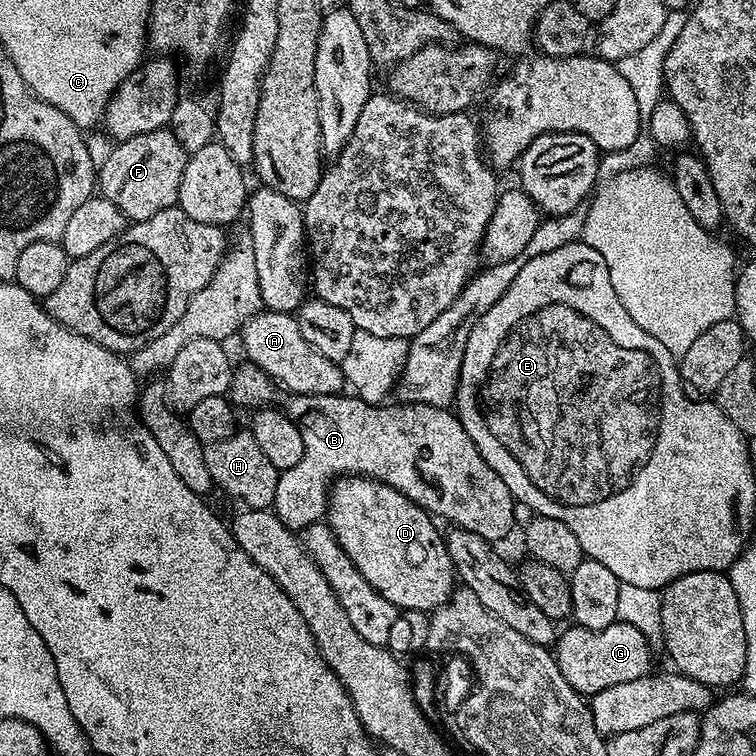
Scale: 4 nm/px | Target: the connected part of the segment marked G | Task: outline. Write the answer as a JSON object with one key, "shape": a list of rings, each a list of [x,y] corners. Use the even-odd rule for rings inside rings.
{"shape":[[[619,622],[606,626],[606,630],[571,627],[557,635],[554,655],[558,670],[562,670],[562,678],[566,678],[566,682],[570,682],[573,690],[581,696],[591,698],[598,690],[606,690],[606,686],[618,686],[618,682],[634,682],[634,678],[649,675],[653,649],[642,630]]]}

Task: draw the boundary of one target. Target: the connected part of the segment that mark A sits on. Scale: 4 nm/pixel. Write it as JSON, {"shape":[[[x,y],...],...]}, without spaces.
{"shape":[[[261,310],[244,323],[244,352],[251,363],[257,364],[267,376],[271,376],[277,385],[285,388],[285,393],[297,396],[335,396],[346,388],[344,369],[337,361],[326,358],[326,354],[318,354],[306,338],[302,338],[302,330],[298,326],[295,315],[291,312],[269,312]]]}

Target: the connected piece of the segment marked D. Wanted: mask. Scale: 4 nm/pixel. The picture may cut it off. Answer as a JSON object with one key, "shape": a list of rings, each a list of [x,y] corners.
{"shape":[[[368,476],[339,477],[328,493],[326,523],[334,530],[334,538],[338,538],[342,550],[350,554],[350,562],[358,566],[358,574],[362,574],[362,578],[366,578],[366,582],[370,582],[370,586],[374,586],[376,592],[397,610],[431,613],[451,598],[454,569],[444,536],[436,529],[437,521],[390,485],[381,480],[371,480]]]}

